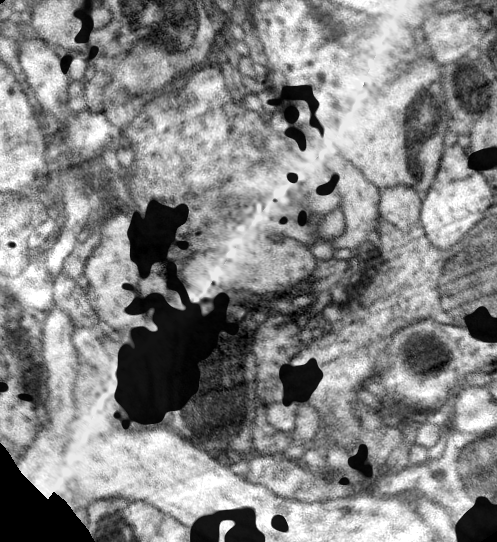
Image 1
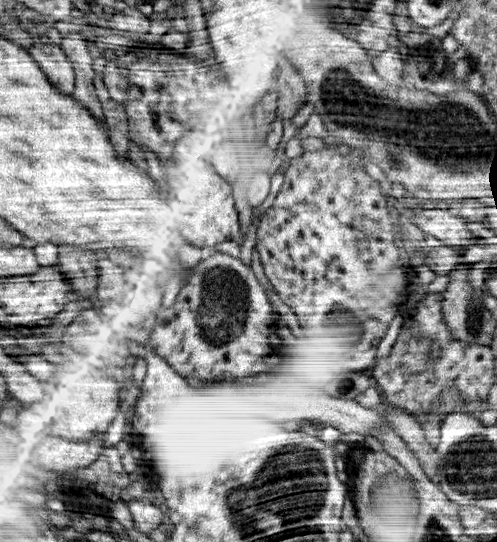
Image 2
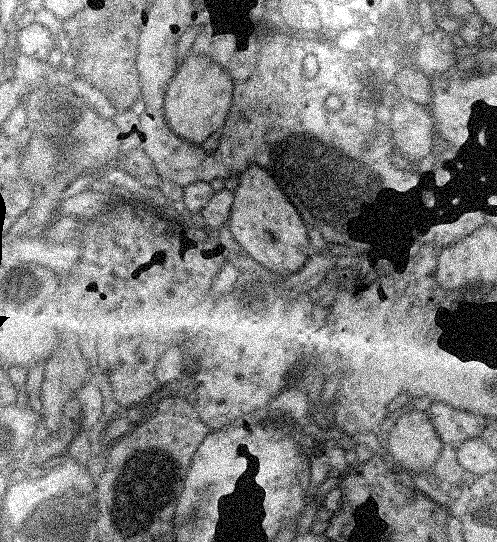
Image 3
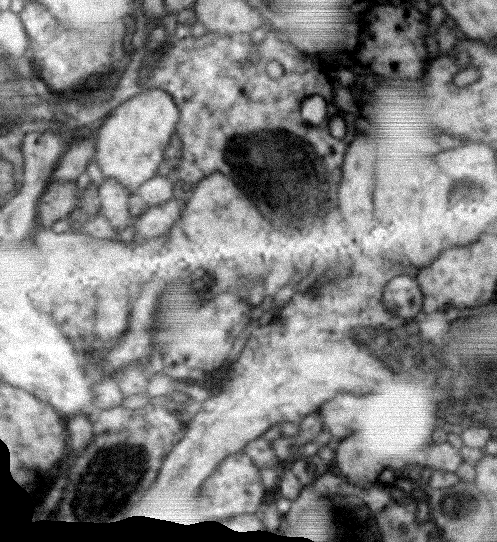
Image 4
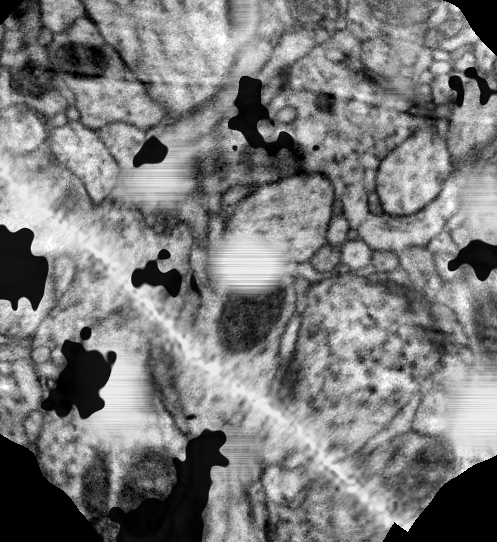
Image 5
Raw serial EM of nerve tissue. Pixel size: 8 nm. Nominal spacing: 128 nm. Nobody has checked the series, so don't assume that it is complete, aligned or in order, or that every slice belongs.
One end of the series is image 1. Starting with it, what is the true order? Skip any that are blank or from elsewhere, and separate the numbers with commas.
1, 4, 3, 5, 2

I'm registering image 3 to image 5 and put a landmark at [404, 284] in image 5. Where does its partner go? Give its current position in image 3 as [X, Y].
[145, 179]

